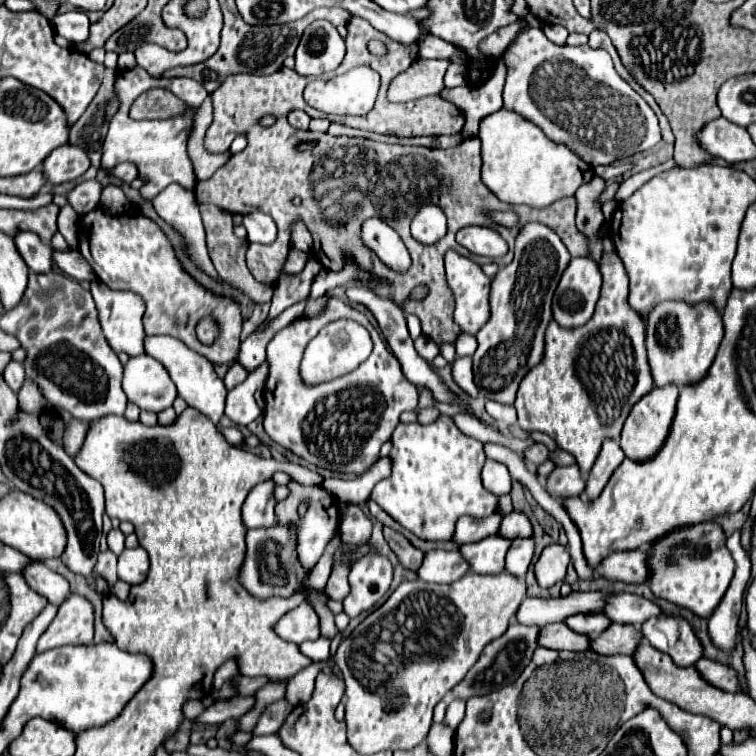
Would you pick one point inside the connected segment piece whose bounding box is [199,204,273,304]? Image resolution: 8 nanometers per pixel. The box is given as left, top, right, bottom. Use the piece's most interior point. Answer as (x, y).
(227, 252)

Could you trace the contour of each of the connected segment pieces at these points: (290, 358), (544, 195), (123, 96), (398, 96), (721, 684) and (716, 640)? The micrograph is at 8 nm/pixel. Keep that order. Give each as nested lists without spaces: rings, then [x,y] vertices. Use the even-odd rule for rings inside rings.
[[[327,294],[327,304],[317,316],[303,316],[275,334],[267,346],[269,376],[265,380],[263,396],[267,402],[265,410],[265,432],[273,442],[295,452],[315,466],[323,466],[335,472],[363,474],[377,460],[381,446],[391,438],[399,424],[399,414],[415,410],[417,388],[403,376],[399,360],[387,350],[385,342],[371,326],[363,312],[349,308],[337,296]],[[355,318],[363,324],[373,338],[373,352],[359,368],[323,384],[303,384],[299,376],[299,364],[303,360],[305,346],[317,332],[337,320]]]
[[[501,108],[495,114],[489,114],[481,120],[481,132],[479,138],[483,138],[483,148],[481,148],[481,158],[483,158],[483,168],[481,168],[481,178],[483,184],[503,202],[507,204],[527,204],[533,208],[543,208],[553,204],[559,198],[573,196],[575,190],[587,182],[593,176],[593,168],[585,164],[579,156],[575,156],[565,144],[557,144],[549,140],[535,124],[525,120],[523,116]]]
[[[133,66],[129,70],[119,70],[115,78],[115,96],[119,100],[119,112],[109,122],[109,132],[103,142],[103,168],[113,168],[121,162],[133,162],[139,170],[139,178],[143,180],[143,186],[139,188],[143,200],[153,200],[163,188],[169,184],[179,184],[187,190],[195,190],[197,178],[193,172],[191,158],[187,154],[187,140],[191,134],[193,118],[201,102],[207,98],[207,90],[191,80],[191,78],[151,78],[143,68]],[[151,88],[167,88],[171,90],[179,100],[183,100],[189,108],[183,114],[177,114],[167,120],[131,120],[129,118],[129,106],[131,106],[131,92],[145,92]]]
[[[449,58],[443,60],[415,60],[409,70],[401,72],[395,80],[391,80],[391,88],[387,90],[387,98],[393,102],[407,102],[415,98],[423,98],[429,94],[439,94],[443,90],[443,74],[451,64]]]
[[[701,658],[697,660],[695,668],[699,670],[699,674],[715,688],[719,690],[727,690],[727,692],[737,692],[737,674],[733,668],[717,664],[713,660]]]
[[[739,530],[727,538],[727,548],[731,550],[731,556],[735,560],[735,576],[721,604],[715,608],[715,612],[709,618],[709,638],[715,648],[731,654],[737,646],[737,626],[743,610],[743,594],[749,584],[751,562],[747,552],[741,548]]]

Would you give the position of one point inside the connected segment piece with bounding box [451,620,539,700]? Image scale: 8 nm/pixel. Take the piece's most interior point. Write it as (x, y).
(503, 660)

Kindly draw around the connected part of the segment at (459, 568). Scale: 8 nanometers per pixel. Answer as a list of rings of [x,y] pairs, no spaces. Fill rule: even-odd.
[[[435,548],[431,552],[425,552],[423,564],[417,568],[417,576],[425,582],[451,584],[459,580],[459,576],[465,576],[467,570],[469,566],[457,550]]]

